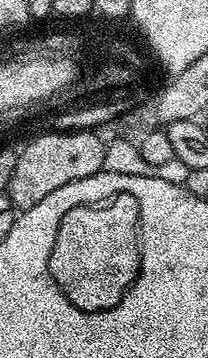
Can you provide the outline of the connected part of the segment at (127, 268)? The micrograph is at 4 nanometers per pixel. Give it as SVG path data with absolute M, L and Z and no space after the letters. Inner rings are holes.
M129 194L115 195L103 205L84 204L70 209L62 217L51 247L50 273L60 291L76 308L84 312L100 312L120 303L140 271L139 222L138 201Z

